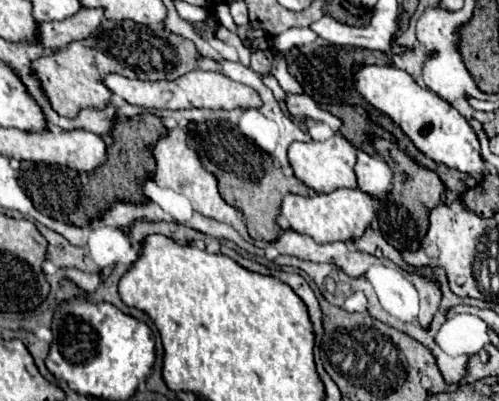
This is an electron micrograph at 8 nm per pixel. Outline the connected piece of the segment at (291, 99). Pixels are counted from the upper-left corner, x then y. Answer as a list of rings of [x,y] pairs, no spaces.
[[[290,94],[288,96],[288,100],[286,100],[286,108],[288,108],[288,112],[294,116],[294,118],[302,118],[302,116],[310,116],[312,120],[320,120],[320,122],[324,122],[324,124],[328,124],[334,132],[340,132],[340,126],[342,126],[342,122],[336,118],[336,116],[332,116],[332,114],[328,114],[328,112],[324,112],[310,96],[296,96],[296,94]]]

